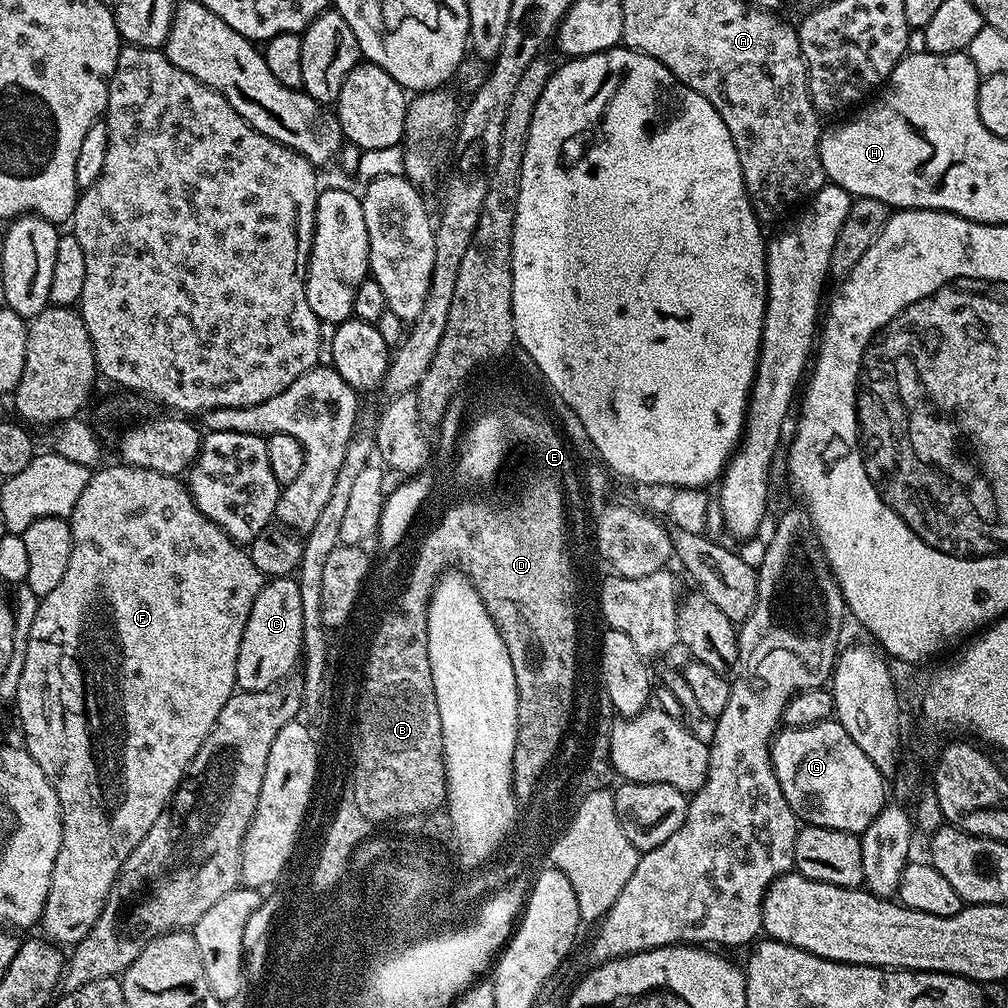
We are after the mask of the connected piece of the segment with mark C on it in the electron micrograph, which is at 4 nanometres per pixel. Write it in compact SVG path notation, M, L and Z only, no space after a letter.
M272 578L265 583L263 590L258 594L258 598L254 598L254 606L250 606L250 618L246 618L246 630L242 630L242 642L238 646L238 666L236 667L236 686L237 689L245 692L261 692L267 688L273 688L275 684L279 684L293 675L292 671L297 671L298 665L302 660L302 594L300 593L300 585L292 578Z

